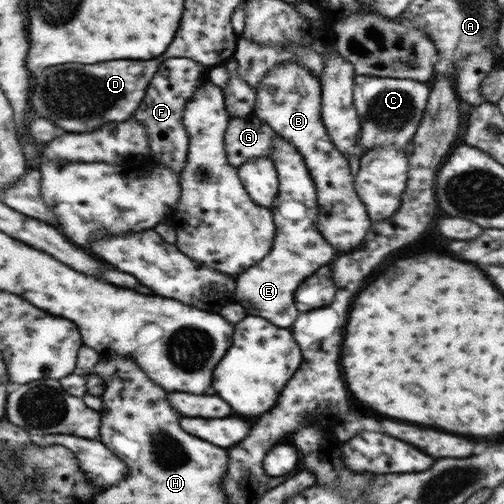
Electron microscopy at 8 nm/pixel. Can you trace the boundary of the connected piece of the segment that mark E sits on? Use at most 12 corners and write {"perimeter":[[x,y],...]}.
{"perimeter":[[277,135],[274,246],[238,276],[248,316],[289,329],[294,290],[336,250],[318,232],[316,187]]}

